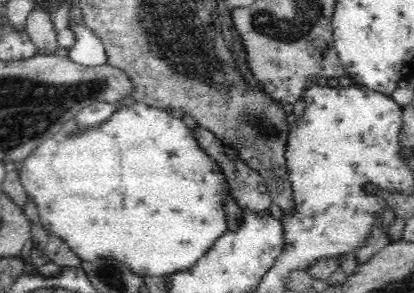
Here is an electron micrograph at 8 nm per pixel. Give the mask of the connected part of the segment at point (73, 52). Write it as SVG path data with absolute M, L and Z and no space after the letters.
M68 25L75 34L75 44L68 50L68 58L85 67L107 64L105 46L87 25Z

